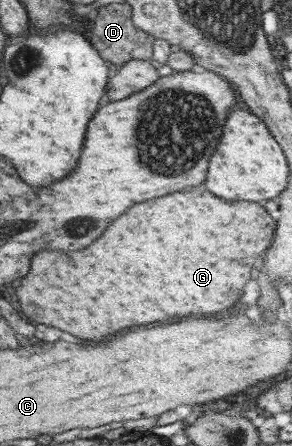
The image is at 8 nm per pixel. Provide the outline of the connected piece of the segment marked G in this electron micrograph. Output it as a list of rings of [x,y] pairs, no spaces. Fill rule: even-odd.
[[[186,188],[158,200],[136,204],[126,216],[112,222],[90,248],[74,254],[56,254],[56,250],[40,252],[31,260],[30,274],[16,283],[16,295],[29,322],[56,327],[67,335],[74,334],[74,338],[88,340],[102,340],[124,328],[148,322],[176,322],[200,314],[214,316],[232,308],[242,298],[258,252],[267,253],[276,234],[276,221],[263,205],[228,201],[206,188]]]

